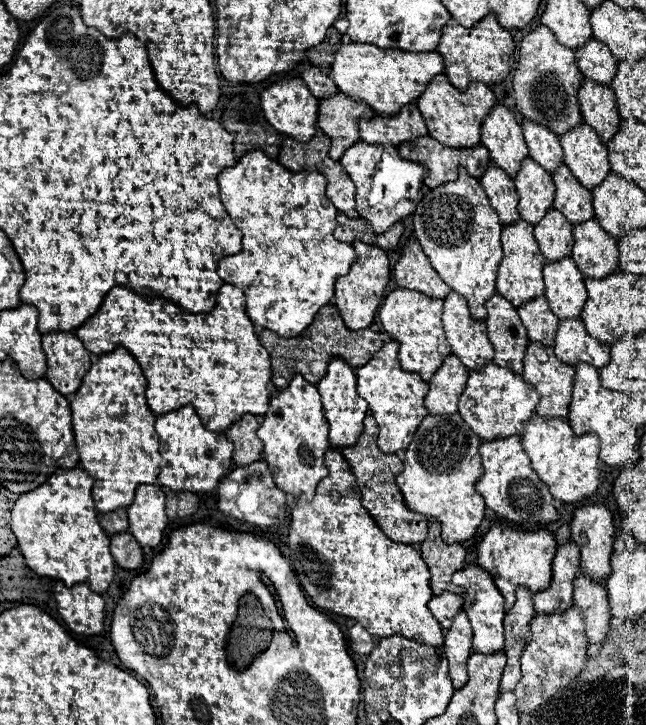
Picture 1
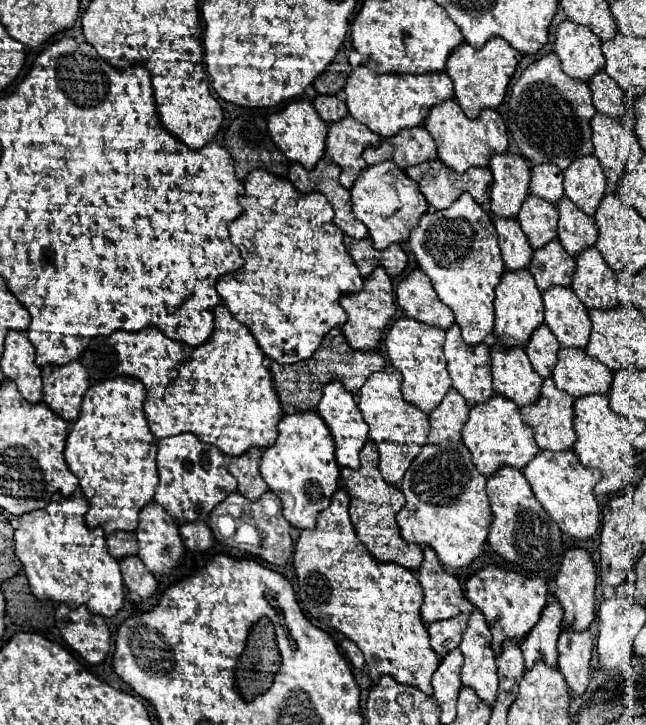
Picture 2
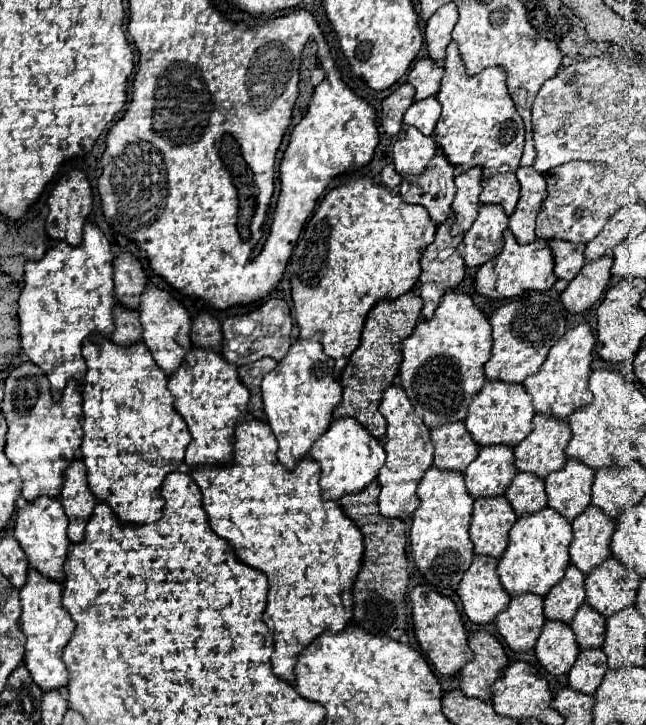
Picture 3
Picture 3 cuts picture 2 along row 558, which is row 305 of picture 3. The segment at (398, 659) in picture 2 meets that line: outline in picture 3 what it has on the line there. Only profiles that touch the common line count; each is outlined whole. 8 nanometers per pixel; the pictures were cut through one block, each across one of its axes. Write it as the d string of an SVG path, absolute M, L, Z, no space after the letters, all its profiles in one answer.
M362 176L362 178L352 178L348 180L346 184L330 190L324 200L320 202L318 210L314 212L314 216L310 218L310 222L306 224L300 240L298 240L298 246L294 248L294 254L292 254L292 260L290 260L290 282L292 282L292 302L294 302L294 318L296 318L296 324L300 328L300 338L312 338L314 334L320 332L320 342L324 346L324 352L334 358L334 376L338 378L344 370L344 366L348 364L348 358L350 354L358 348L360 344L360 334L362 334L362 328L364 328L364 322L366 322L366 316L368 312L374 308L374 304L378 304L380 300L396 300L398 296L410 292L416 284L418 284L418 278L422 274L420 270L420 256L424 252L424 248L428 244L434 242L434 234L436 234L436 224L430 220L426 208L422 206L414 206L414 204L406 204L398 194L390 194L388 188L380 186L380 184L374 184L370 178Z

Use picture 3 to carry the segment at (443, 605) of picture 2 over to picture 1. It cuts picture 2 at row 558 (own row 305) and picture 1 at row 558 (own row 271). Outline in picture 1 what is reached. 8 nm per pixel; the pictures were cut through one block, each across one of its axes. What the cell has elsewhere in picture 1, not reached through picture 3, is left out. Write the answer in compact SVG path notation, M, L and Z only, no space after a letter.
M432 522L428 538L420 544L422 560L430 570L430 586L434 594L450 590L462 594L464 588L452 584L454 572L464 568L466 550L462 544L446 544L440 536L440 522Z

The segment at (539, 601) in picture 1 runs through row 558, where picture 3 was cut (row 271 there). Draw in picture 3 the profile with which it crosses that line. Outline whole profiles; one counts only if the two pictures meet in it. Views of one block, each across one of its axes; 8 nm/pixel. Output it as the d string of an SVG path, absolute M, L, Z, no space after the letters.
M564 240L548 242L554 256L554 274L556 278L572 280L584 266L584 244L572 244Z

